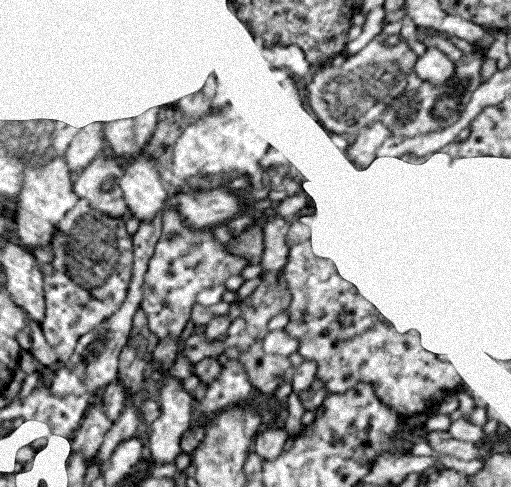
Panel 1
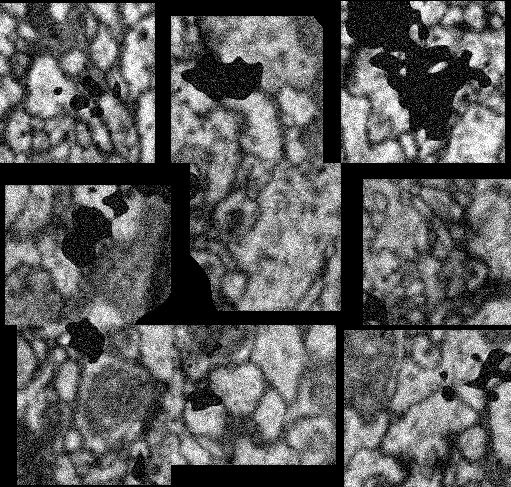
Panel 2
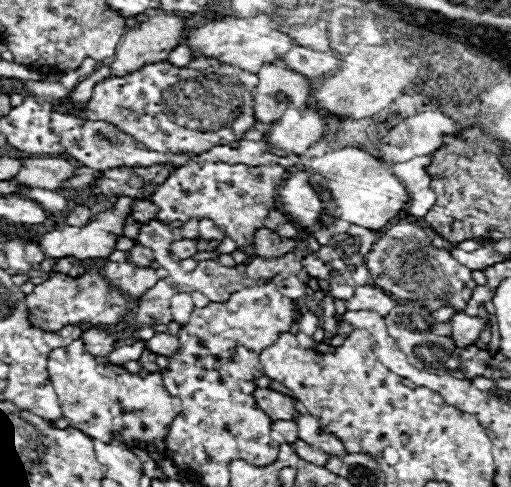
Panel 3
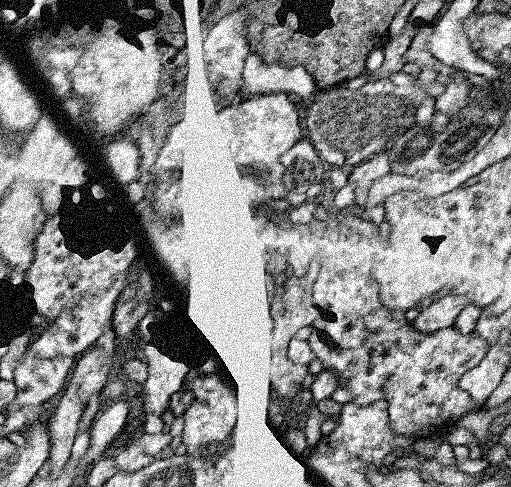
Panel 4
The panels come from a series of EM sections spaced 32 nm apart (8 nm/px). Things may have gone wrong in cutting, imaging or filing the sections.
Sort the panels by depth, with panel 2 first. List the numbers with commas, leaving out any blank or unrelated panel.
2, 4, 3, 1

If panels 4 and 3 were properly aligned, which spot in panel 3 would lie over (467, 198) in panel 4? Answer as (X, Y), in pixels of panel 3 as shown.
(396, 390)

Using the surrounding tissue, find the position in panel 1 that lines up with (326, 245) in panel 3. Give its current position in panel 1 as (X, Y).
(268, 193)

